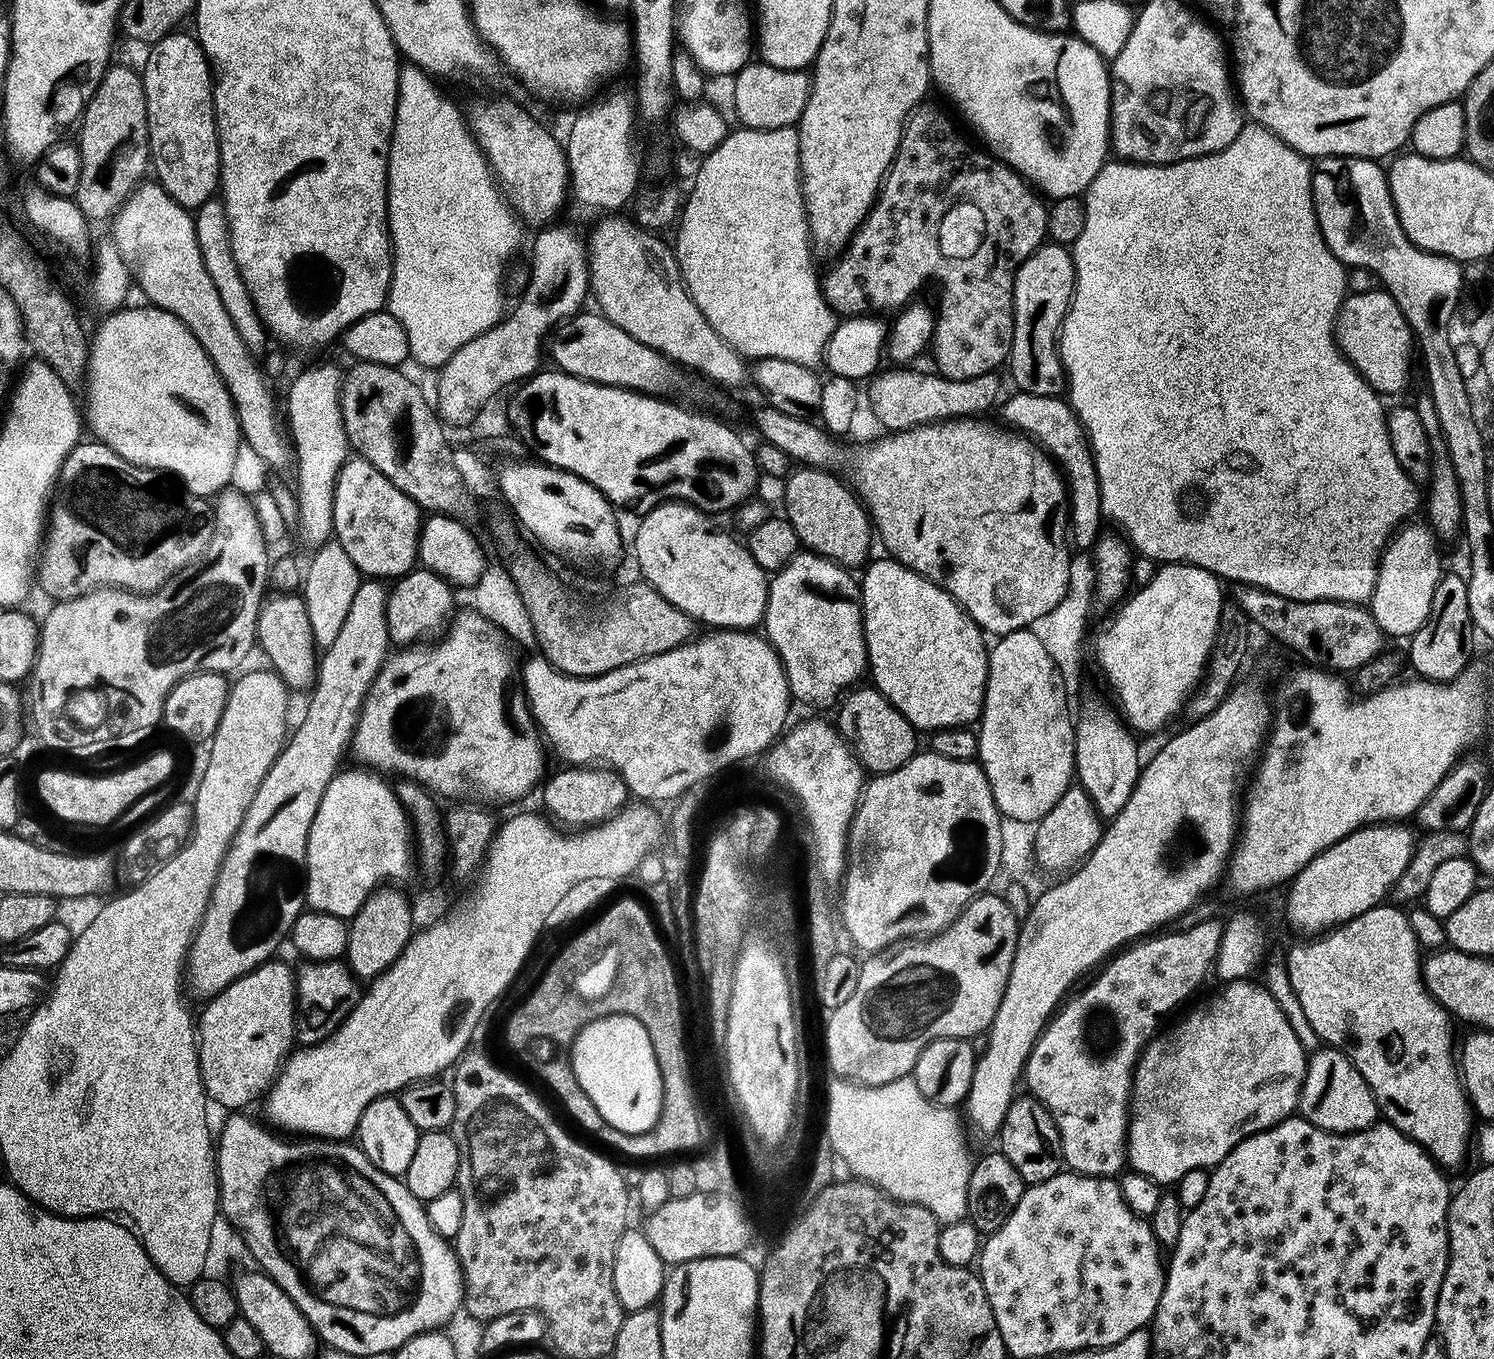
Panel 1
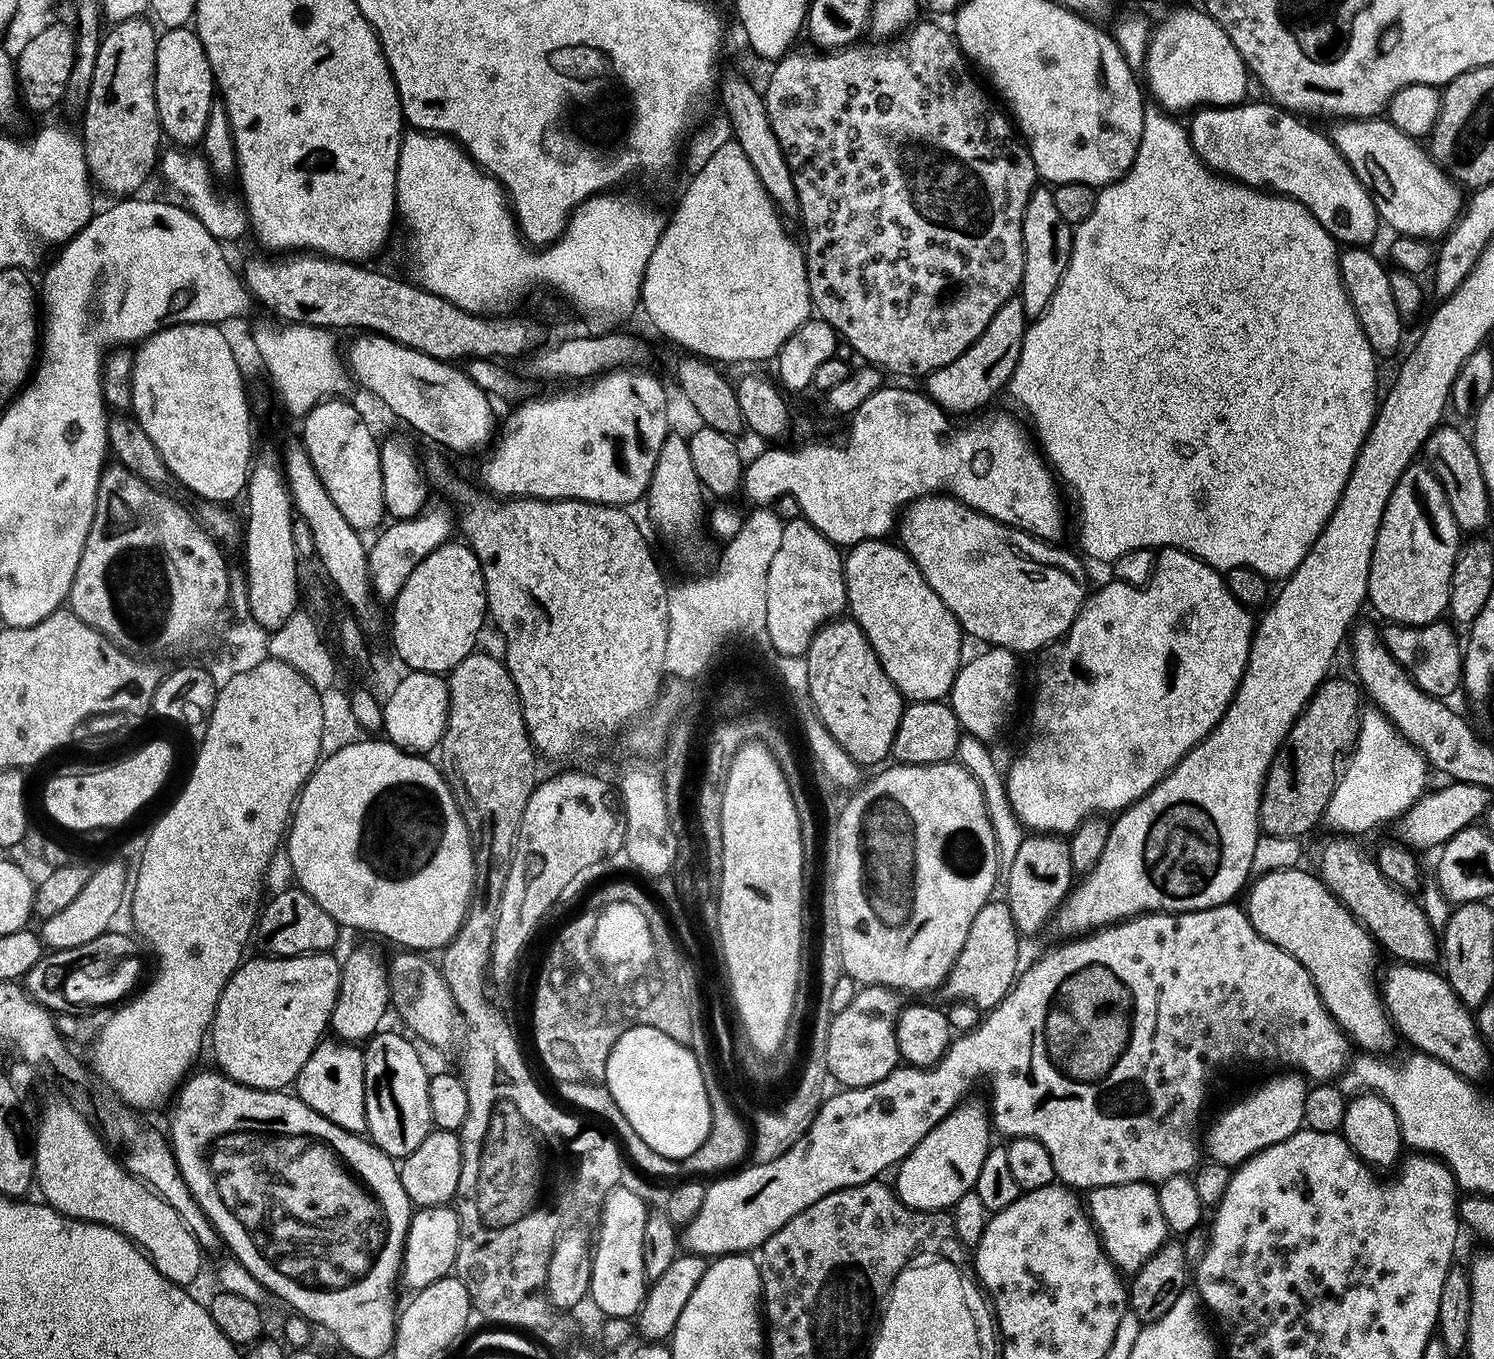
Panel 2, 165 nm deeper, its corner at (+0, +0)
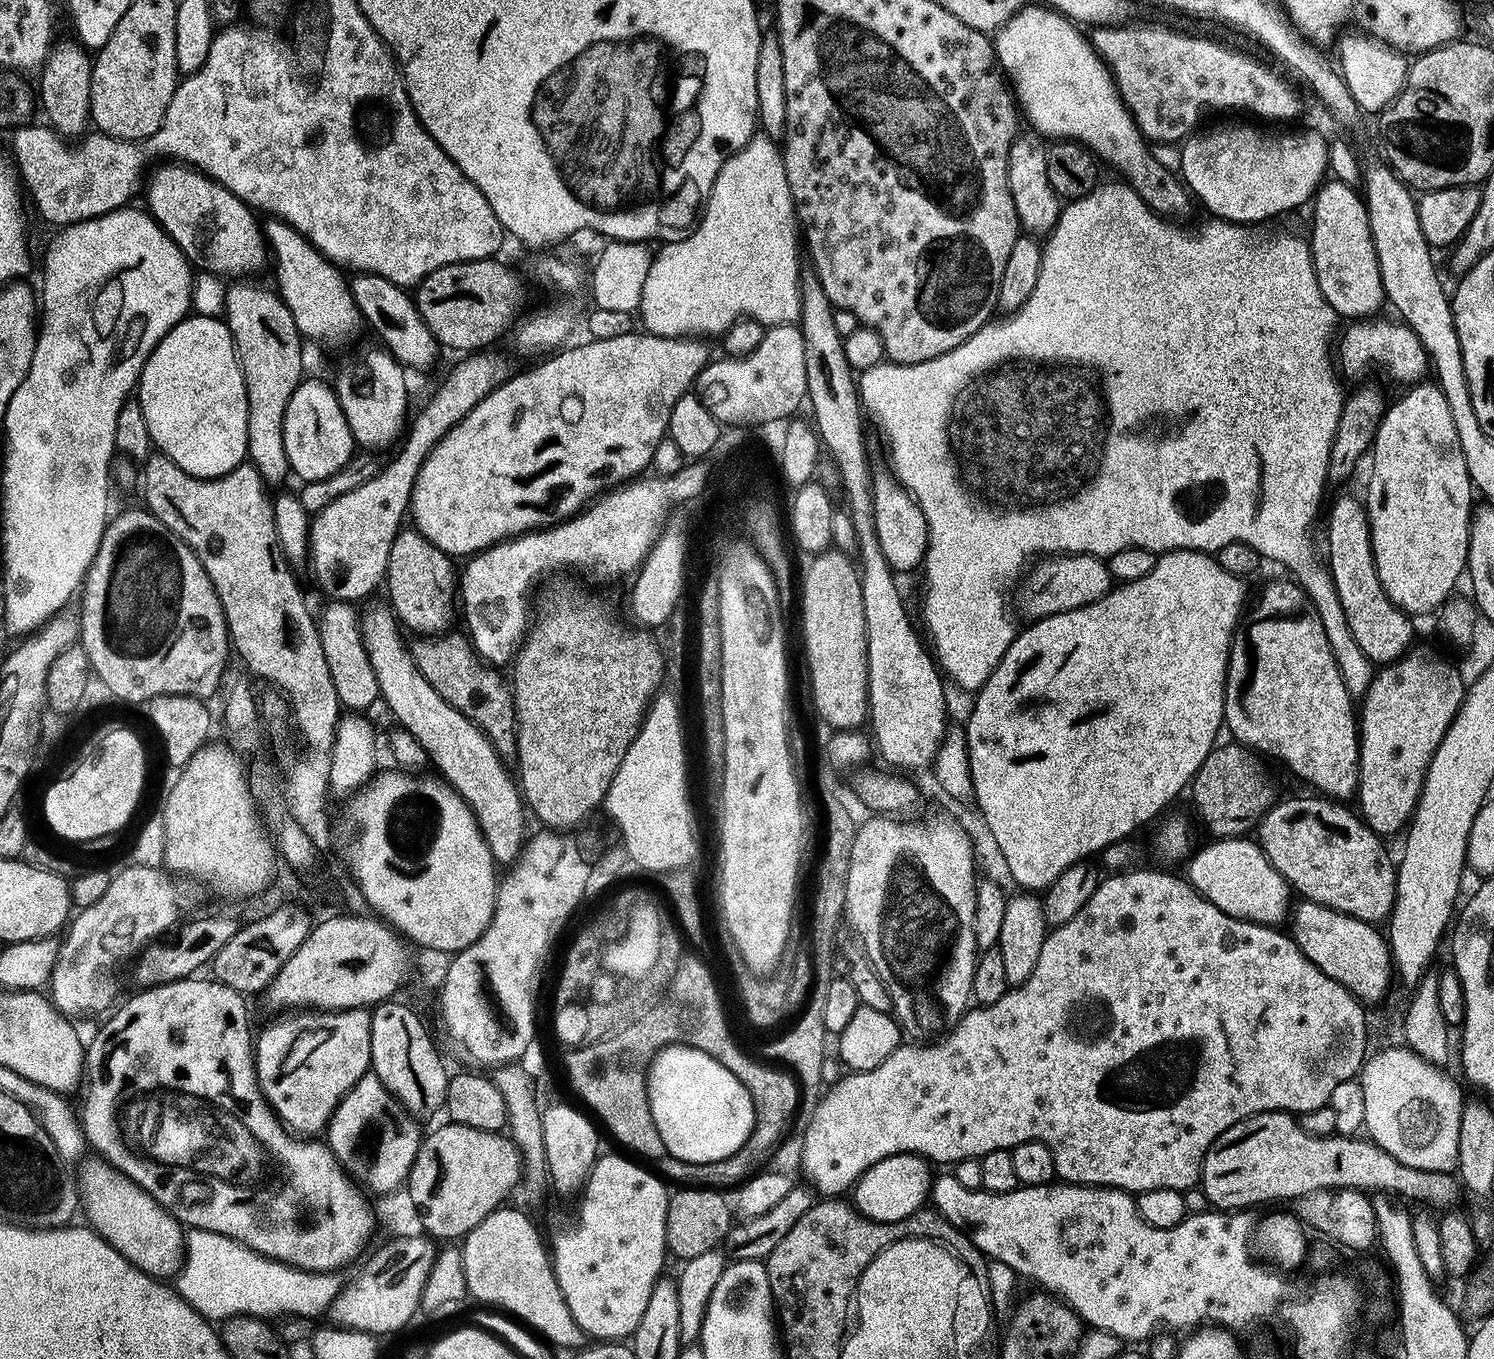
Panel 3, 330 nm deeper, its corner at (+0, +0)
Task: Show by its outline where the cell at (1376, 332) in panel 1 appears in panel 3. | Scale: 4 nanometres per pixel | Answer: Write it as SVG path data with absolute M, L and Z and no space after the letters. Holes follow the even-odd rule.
M1332 178L1320 185L1315 204L1310 245L1313 269L1326 302L1340 318L1375 317L1386 299L1363 195L1353 185Z

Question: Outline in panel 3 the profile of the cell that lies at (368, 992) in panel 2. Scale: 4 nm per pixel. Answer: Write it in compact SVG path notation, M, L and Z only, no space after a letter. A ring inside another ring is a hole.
M369 1009L312 1010L307 1016L308 1024L268 1024L254 1040L260 1093L281 1124L301 1138L312 1138L325 1131L338 1102L372 1066Z

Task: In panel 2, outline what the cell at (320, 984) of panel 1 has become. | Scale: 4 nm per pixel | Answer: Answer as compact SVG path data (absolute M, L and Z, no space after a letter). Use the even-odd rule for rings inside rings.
M339 1038L321 1040L310 1058L306 1058L306 1066L302 1066L302 1070L297 1074L294 1092L302 1102L306 1102L306 1106L322 1114L322 1118L334 1122L334 1126L357 1134L367 1129L364 1053L355 1043Z

